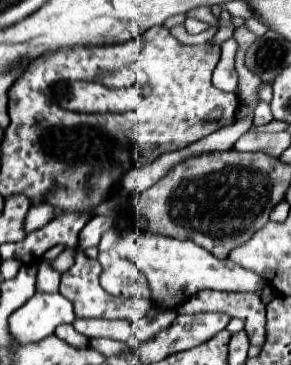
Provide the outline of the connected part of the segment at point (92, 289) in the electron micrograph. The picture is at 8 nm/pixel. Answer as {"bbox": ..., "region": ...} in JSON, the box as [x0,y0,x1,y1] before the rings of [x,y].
{"bbox":[59,250,147,318],"region":[[[79,250],[75,254],[75,264],[61,276],[61,286],[59,292],[73,302],[77,318],[125,318],[125,310],[139,310],[143,308],[141,302],[147,300],[133,300],[133,298],[117,298],[107,294],[101,284],[99,284],[99,274],[101,274],[101,264],[97,260],[91,260]]]}

